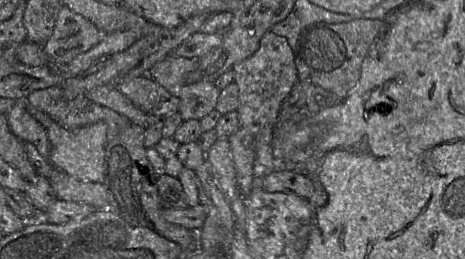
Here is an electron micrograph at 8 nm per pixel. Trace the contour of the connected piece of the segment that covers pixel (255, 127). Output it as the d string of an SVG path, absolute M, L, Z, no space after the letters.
M267 31L261 38L258 50L232 67L234 83L239 89L237 109L240 127L254 136L255 174L267 175L277 169L273 157L273 127L279 110L298 81L294 54L286 38Z

